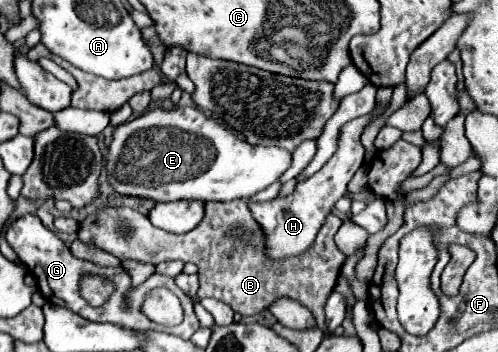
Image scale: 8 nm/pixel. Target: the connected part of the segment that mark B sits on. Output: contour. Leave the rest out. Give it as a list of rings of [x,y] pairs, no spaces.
[[[246,200],[206,204],[202,222],[186,234],[170,234],[154,228],[138,210],[104,206],[86,216],[86,220],[80,224],[78,238],[114,254],[118,260],[134,258],[150,264],[160,264],[164,260],[194,262],[200,276],[198,298],[216,298],[224,304],[230,304],[234,312],[240,312],[242,316],[254,316],[266,310],[274,298],[290,296],[304,304],[314,314],[316,324],[326,332],[324,304],[334,290],[340,268],[346,260],[346,256],[334,244],[334,234],[338,232],[340,224],[342,220],[330,212],[312,248],[300,256],[284,260],[272,260],[266,256],[264,232],[260,226],[256,226],[256,220],[252,220]]]

